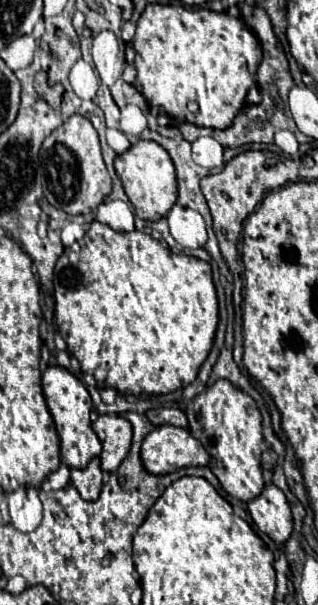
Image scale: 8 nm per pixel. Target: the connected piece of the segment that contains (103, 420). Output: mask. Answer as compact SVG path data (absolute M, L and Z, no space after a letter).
M101 415L93 423L93 431L103 445L99 455L101 469L107 473L117 471L131 447L131 423L121 415Z

